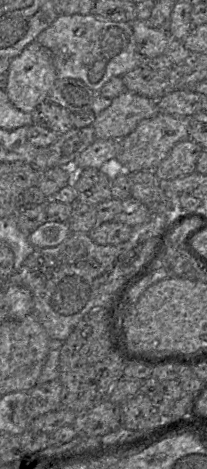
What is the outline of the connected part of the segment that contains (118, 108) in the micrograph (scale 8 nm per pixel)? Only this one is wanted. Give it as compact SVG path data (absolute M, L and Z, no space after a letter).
M125 90L112 99L109 107L96 115L92 124L95 137L120 140L134 131L141 120L158 113L157 100Z

